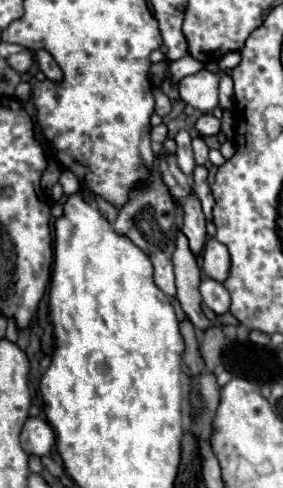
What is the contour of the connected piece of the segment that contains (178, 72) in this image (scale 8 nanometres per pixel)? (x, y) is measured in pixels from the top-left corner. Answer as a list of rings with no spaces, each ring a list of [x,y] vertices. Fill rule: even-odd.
[[[184,55],[182,59],[170,63],[170,67],[168,67],[168,77],[170,77],[172,81],[180,81],[182,77],[192,75],[192,73],[196,73],[196,71],[200,71],[200,69],[202,69],[202,63],[200,63],[200,61],[196,61],[196,59],[190,57],[190,55]]]

